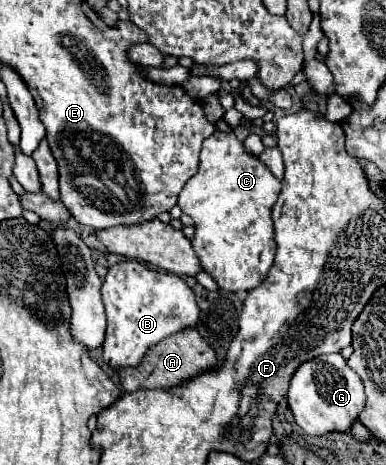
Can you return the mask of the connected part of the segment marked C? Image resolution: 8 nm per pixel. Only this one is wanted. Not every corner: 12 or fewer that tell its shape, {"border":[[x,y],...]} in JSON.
{"border":[[233,133],[177,205],[221,291],[269,273],[281,181]]}

